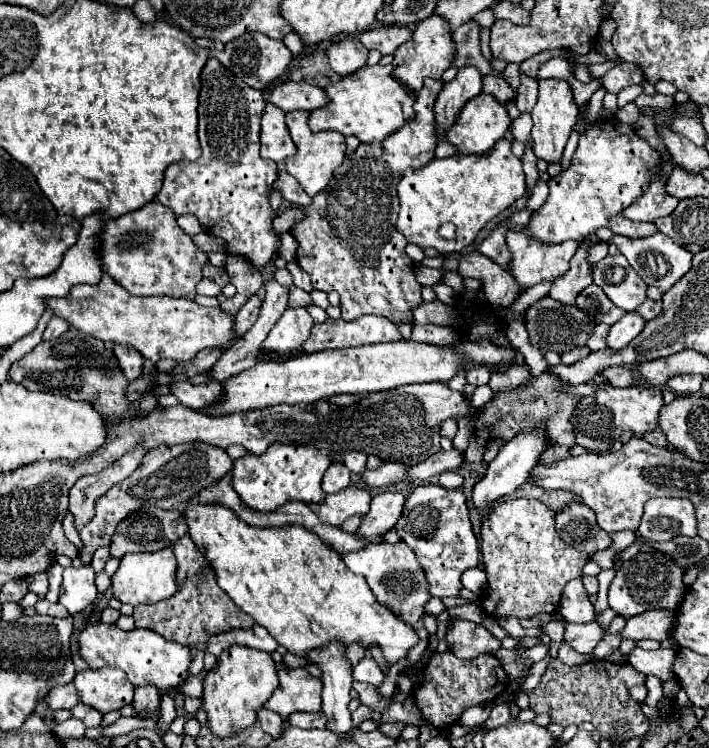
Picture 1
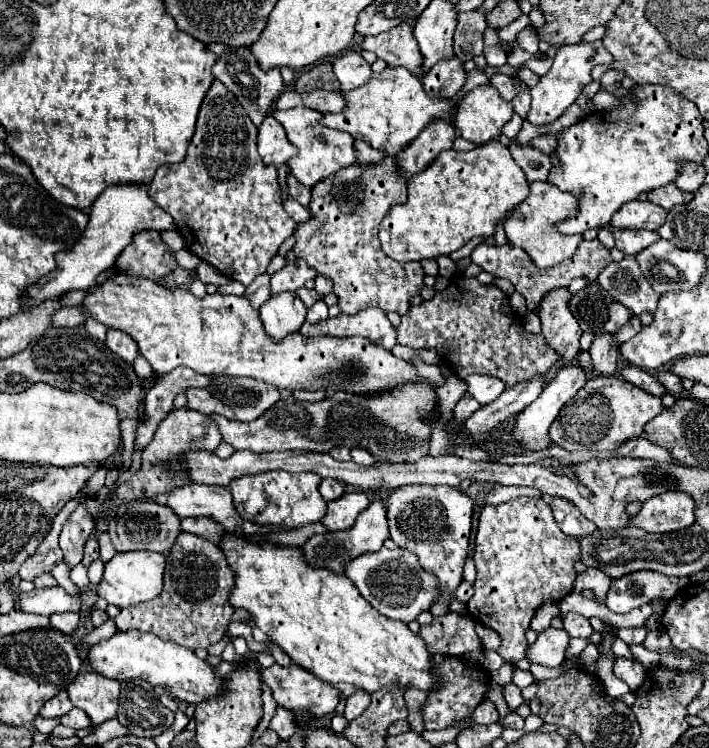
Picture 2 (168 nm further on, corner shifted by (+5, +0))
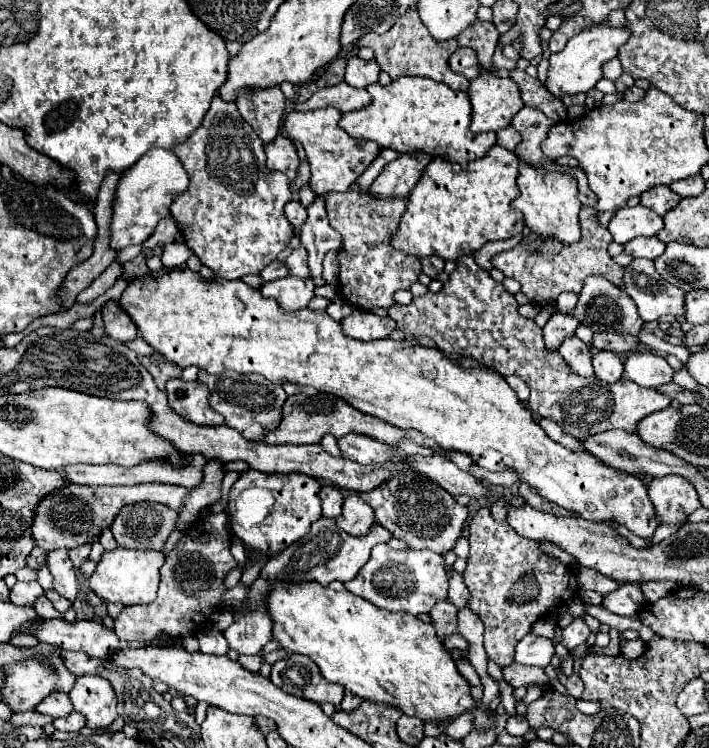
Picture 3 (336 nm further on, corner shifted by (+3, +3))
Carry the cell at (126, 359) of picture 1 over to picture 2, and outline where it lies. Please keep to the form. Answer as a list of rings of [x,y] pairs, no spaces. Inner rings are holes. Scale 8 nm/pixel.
[[[110,329],[108,337],[106,337],[106,345],[112,349],[112,353],[120,355],[128,363],[132,363],[138,357],[138,345],[134,343],[134,339],[130,335],[126,335],[122,331]]]

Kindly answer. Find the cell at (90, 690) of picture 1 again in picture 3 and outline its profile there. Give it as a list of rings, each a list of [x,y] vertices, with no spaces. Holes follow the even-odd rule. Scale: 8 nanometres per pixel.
[[[80,676],[76,678],[74,688],[70,690],[70,700],[74,710],[86,718],[86,726],[106,728],[116,718],[116,696],[106,678],[100,676]]]

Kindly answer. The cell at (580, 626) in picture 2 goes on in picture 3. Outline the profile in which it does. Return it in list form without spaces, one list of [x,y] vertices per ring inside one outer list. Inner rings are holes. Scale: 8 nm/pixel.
[[[578,602],[576,604],[576,610],[574,610],[574,622],[568,624],[564,630],[562,630],[562,638],[560,638],[560,644],[564,644],[568,650],[584,644],[590,636],[590,628],[584,624],[582,620],[582,606]]]

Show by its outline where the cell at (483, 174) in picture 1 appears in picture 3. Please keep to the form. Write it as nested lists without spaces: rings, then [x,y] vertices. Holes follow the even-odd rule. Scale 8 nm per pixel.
[[[494,146],[488,150],[488,154],[480,160],[472,160],[466,170],[460,168],[456,162],[448,162],[442,158],[434,158],[422,172],[418,184],[412,188],[408,196],[408,206],[400,220],[400,230],[392,238],[392,246],[396,250],[402,250],[406,254],[414,256],[438,256],[442,260],[458,260],[460,256],[474,254],[480,250],[486,242],[506,240],[514,234],[520,234],[522,214],[510,206],[514,196],[518,196],[518,156],[514,152],[504,150],[502,146]]]

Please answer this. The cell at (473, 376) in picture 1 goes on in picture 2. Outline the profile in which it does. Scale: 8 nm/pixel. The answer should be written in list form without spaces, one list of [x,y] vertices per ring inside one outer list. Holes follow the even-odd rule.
[[[468,375],[468,379],[464,379],[468,385],[468,391],[472,393],[472,397],[476,401],[480,401],[482,405],[492,403],[504,389],[506,385],[490,375]]]

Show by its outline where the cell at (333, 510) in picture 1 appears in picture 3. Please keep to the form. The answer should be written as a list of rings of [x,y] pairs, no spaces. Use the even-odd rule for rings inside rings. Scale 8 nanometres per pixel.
[[[350,494],[344,500],[342,516],[336,518],[336,524],[350,536],[366,536],[366,532],[376,524],[376,516],[358,494]]]

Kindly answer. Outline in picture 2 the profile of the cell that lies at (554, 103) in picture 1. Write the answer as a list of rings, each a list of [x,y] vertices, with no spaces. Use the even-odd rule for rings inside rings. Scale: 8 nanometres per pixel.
[[[594,41],[594,43],[576,43],[576,45],[564,45],[558,49],[554,65],[550,67],[550,71],[540,77],[538,85],[534,85],[532,91],[532,105],[528,111],[528,121],[532,125],[544,127],[554,123],[578,97],[584,85],[590,83],[592,79],[592,69],[596,65],[610,65],[612,63],[612,55],[604,49],[602,41]]]

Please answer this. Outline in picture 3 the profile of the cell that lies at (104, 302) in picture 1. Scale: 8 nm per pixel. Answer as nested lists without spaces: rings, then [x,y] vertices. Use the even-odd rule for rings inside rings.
[[[174,268],[170,272],[164,272],[164,274],[158,274],[154,278],[148,278],[148,280],[132,280],[130,286],[124,290],[122,298],[120,298],[120,304],[122,308],[132,316],[132,320],[136,322],[138,326],[138,332],[140,336],[154,348],[158,350],[160,354],[164,354],[170,362],[176,362],[178,366],[186,368],[186,366],[198,366],[198,368],[204,368],[206,372],[210,374],[218,374],[218,372],[224,372],[224,370],[236,370],[240,374],[250,374],[250,372],[258,372],[262,376],[266,376],[268,380],[272,380],[274,384],[286,384],[286,382],[292,382],[292,384],[300,384],[300,386],[312,386],[320,392],[326,392],[326,394],[334,394],[342,400],[346,400],[348,404],[352,404],[354,408],[358,408],[360,412],[366,412],[370,416],[376,416],[392,426],[398,426],[398,428],[404,428],[404,430],[418,430],[422,432],[424,436],[428,438],[434,438],[438,442],[440,448],[444,450],[456,450],[456,452],[464,452],[468,456],[472,456],[474,464],[478,464],[480,468],[486,468],[490,472],[502,472],[502,470],[514,470],[518,474],[518,480],[520,482],[526,482],[530,488],[534,488],[542,498],[570,510],[570,512],[576,512],[580,518],[584,520],[590,520],[590,522],[616,522],[620,526],[626,526],[632,534],[640,536],[640,538],[652,538],[654,536],[654,530],[660,526],[660,520],[656,518],[654,514],[654,508],[648,500],[648,494],[646,494],[646,484],[638,478],[638,476],[632,476],[632,474],[626,474],[622,470],[616,470],[608,464],[604,464],[602,460],[590,456],[590,452],[574,452],[574,450],[568,450],[564,448],[562,444],[554,442],[548,438],[548,434],[534,422],[532,418],[532,412],[516,398],[516,392],[506,384],[504,376],[500,372],[490,372],[490,368],[482,368],[482,364],[474,364],[474,360],[466,360],[462,356],[458,356],[458,362],[452,362],[444,352],[440,352],[438,348],[424,348],[420,344],[412,344],[408,340],[402,340],[402,342],[396,342],[396,340],[390,340],[390,338],[384,338],[384,340],[374,340],[374,342],[360,342],[360,340],[352,340],[348,338],[344,332],[342,332],[342,324],[336,322],[334,318],[330,318],[324,310],[322,312],[314,312],[310,308],[304,308],[304,310],[298,310],[298,312],[286,312],[278,306],[276,300],[270,300],[270,298],[262,298],[260,296],[260,290],[256,288],[250,288],[248,284],[244,284],[242,280],[222,280],[222,278],[214,278],[214,280],[204,280],[198,272],[192,272],[190,268]]]

